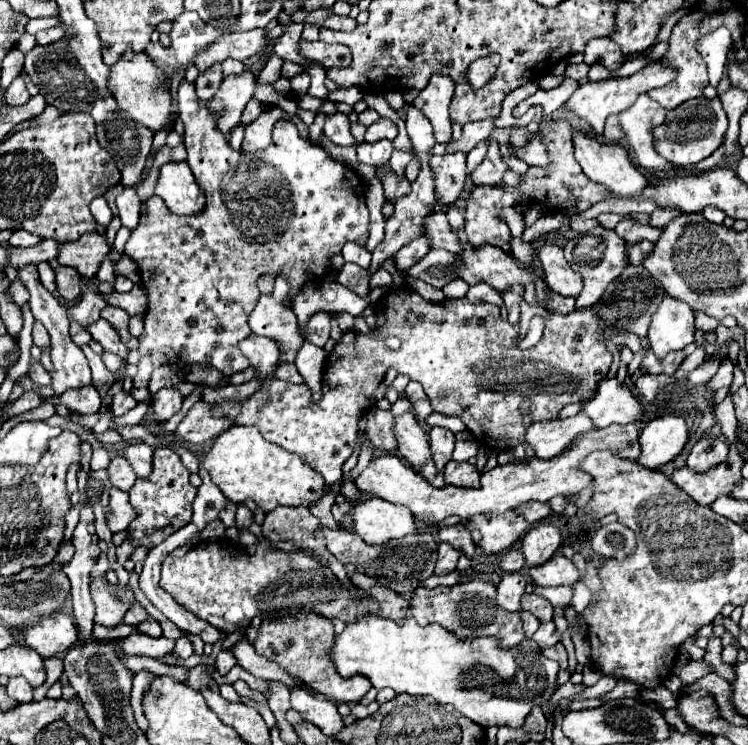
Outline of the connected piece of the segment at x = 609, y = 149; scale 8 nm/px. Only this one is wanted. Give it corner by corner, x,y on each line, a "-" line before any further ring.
573,129
573,145
575,145
575,159
579,161
583,173
591,181
601,183
607,189
611,189
611,193
617,195
619,199
639,195
645,189
647,185
645,177
637,171
633,161
629,159
629,153
619,143
599,143
597,139
585,135
581,129

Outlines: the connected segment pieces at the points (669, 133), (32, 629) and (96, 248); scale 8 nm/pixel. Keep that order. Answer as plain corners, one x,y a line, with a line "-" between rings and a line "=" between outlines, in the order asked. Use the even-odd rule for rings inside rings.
707,97
689,99
683,105
679,105
677,109
669,111
667,121
653,129
655,151
661,157
665,157
667,161
671,161
671,165
675,165
675,167
695,165
695,163
703,161
705,157
709,157
723,143
727,123
729,121
727,121
727,115
725,115
719,99
707,99
=
65,611
53,613
47,619
25,627
23,633
27,637
25,645
35,649
41,657
59,657
79,641
77,627
=
85,233
79,241
61,245
57,261
79,269
85,279
91,279
97,275
99,265
109,257
109,253
111,247
107,245
107,237
103,233

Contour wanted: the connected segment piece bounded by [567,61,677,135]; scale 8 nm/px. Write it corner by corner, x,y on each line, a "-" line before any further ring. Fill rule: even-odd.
657,61
657,63
647,65
645,69
637,71
635,75
631,75
627,79
607,79
607,81
597,81
597,83
585,83
585,85
579,85
579,89
571,95
571,99
567,101
567,109
577,113
581,119
585,119
595,129
595,133
601,135
603,127
605,127
605,119
611,113
621,113
621,111
629,109
641,93
647,93
649,89
657,89
657,87
669,85
669,81
673,81
675,75
677,73
675,73
673,67
661,65

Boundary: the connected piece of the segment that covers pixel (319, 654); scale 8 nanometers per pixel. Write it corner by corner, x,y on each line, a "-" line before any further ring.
297,613
291,617
265,619
255,641
255,651
267,657
269,661
279,663
293,677
305,681
327,699
335,703
357,703
371,689
371,681
367,681
367,677
347,677
347,679
339,677
331,657
327,657
327,649
331,649
331,641
335,641
335,631
329,619
317,613

